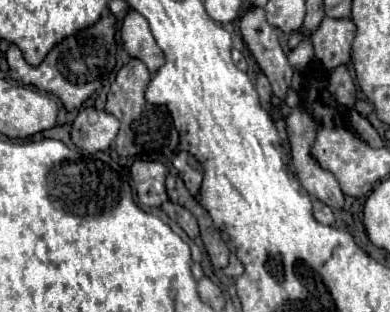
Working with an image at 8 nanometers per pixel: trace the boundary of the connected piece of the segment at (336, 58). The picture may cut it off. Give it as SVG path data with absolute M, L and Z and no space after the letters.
M323 18L321 26L309 36L315 56L323 62L325 70L347 64L351 58L351 42L355 38L353 20Z

